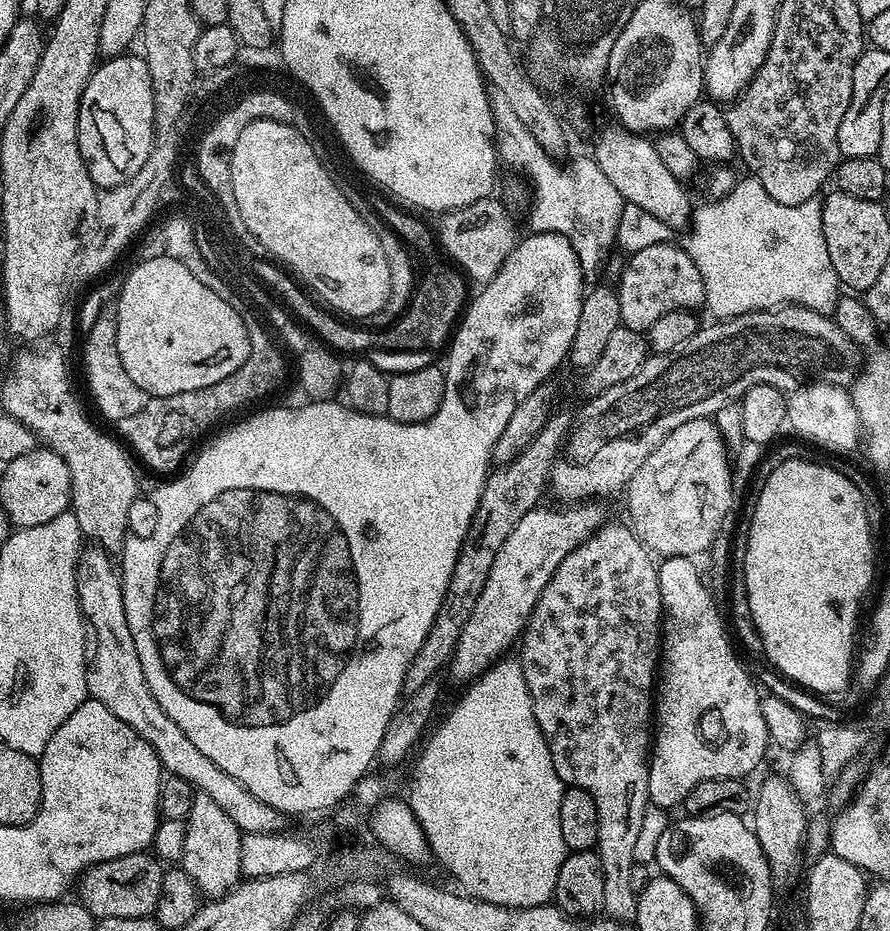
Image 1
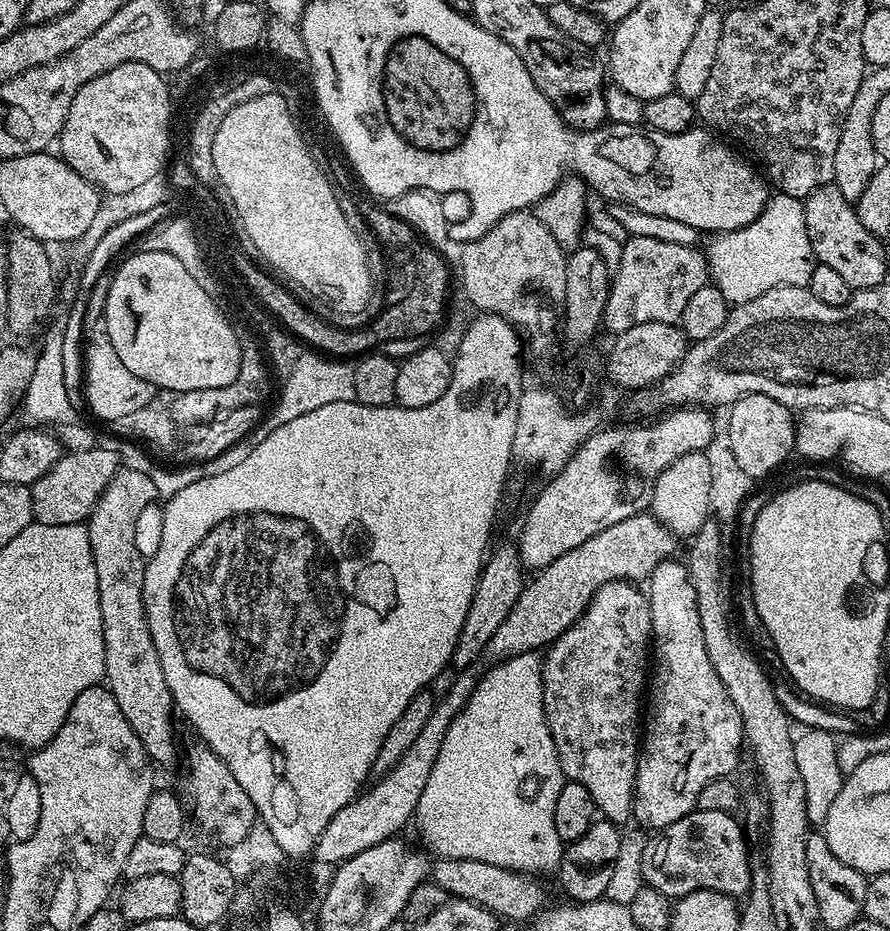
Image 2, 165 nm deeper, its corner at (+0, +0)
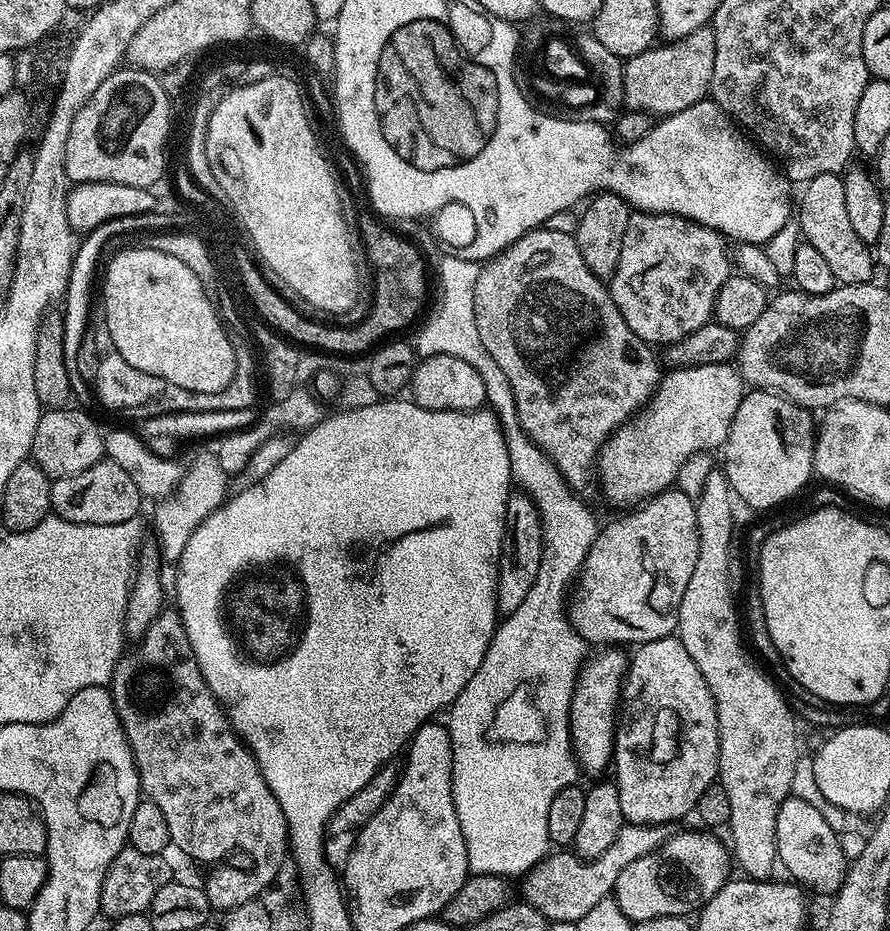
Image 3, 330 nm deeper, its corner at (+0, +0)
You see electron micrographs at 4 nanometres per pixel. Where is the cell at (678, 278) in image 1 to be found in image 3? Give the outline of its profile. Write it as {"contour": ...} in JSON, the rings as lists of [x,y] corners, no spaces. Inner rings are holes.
{"contour":[[[633,211],[610,291],[618,314],[626,318],[626,326],[638,338],[650,346],[667,346],[677,344],[713,319],[718,290],[733,272],[729,241],[719,232],[669,212]]]}

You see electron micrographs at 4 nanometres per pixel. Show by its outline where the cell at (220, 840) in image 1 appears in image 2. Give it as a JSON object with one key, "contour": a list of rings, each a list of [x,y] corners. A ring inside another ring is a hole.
{"contour":[[[121,467],[120,471],[114,474],[114,478],[110,482],[110,486],[106,486],[106,490],[98,498],[98,502],[94,506],[91,516],[86,521],[88,529],[88,537],[90,538],[90,550],[94,558],[94,570],[98,570],[98,602],[102,606],[102,622],[104,623],[104,680],[106,687],[114,694],[114,698],[118,702],[118,707],[122,709],[122,714],[126,714],[126,722],[130,722],[130,726],[134,730],[134,734],[138,734],[138,738],[144,747],[144,753],[148,755],[149,761],[160,764],[172,764],[176,760],[176,724],[172,721],[174,717],[174,705],[172,695],[170,694],[170,686],[166,686],[166,678],[162,674],[162,662],[158,662],[158,650],[154,650],[154,638],[150,638],[150,630],[148,629],[148,619],[146,618],[146,606],[144,605],[144,565],[145,557],[140,557],[140,548],[136,545],[136,523],[140,520],[140,515],[147,510],[155,501],[158,495],[154,482],[148,477],[147,471],[136,468]]]}

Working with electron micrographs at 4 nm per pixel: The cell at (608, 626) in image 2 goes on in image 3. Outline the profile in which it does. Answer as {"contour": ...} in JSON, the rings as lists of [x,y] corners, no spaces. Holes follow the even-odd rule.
{"contour":[[[604,646],[593,651],[580,665],[580,673],[576,675],[568,725],[572,735],[572,753],[584,774],[589,772],[596,776],[607,768],[609,771],[614,760],[620,694],[624,691],[624,678],[628,675],[629,661],[629,657],[620,652],[623,651],[616,646]]]}

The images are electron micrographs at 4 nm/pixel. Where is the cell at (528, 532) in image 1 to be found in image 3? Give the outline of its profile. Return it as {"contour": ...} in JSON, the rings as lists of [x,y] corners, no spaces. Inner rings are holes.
{"contour":[[[731,363],[695,364],[668,371],[663,373],[647,407],[616,429],[600,447],[598,484],[600,480],[601,490],[610,499],[632,504],[628,506],[647,502],[673,487],[682,462],[690,454],[723,449],[730,422],[734,422],[746,391],[739,367]]]}

